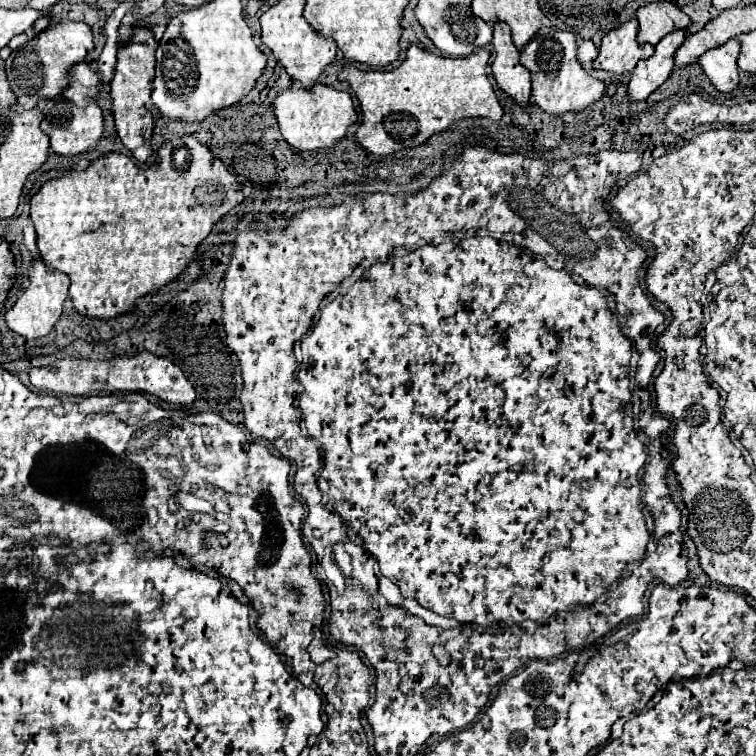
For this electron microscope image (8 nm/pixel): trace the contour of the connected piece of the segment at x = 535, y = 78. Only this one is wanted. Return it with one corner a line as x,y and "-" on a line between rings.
542,27
520,51
520,63
532,73
532,101
550,115
590,107
604,93
604,83
588,75
576,59
576,35
570,31

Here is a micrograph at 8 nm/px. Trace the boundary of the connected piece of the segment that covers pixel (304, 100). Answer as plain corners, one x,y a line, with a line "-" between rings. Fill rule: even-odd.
294,83
288,91
280,91
276,95
272,109
282,137
298,151
314,151
320,147
336,145
346,135
348,125
356,121
356,111
350,95
322,83
316,83
312,89

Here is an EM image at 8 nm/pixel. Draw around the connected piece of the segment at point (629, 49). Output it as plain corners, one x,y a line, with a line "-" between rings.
628,19
622,27
608,31
602,37
598,57
592,63
594,69
604,69
612,73
628,73
636,67
640,59
650,57
654,47
648,43
638,43
636,31
638,31
636,19

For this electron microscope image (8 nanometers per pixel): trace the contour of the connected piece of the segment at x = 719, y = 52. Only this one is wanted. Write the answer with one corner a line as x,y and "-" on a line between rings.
732,37
732,41
720,45
718,49
708,49
708,53
700,55
698,63
702,65
712,85
722,93
728,93
738,85
738,65
736,65
738,51
740,41
738,37

